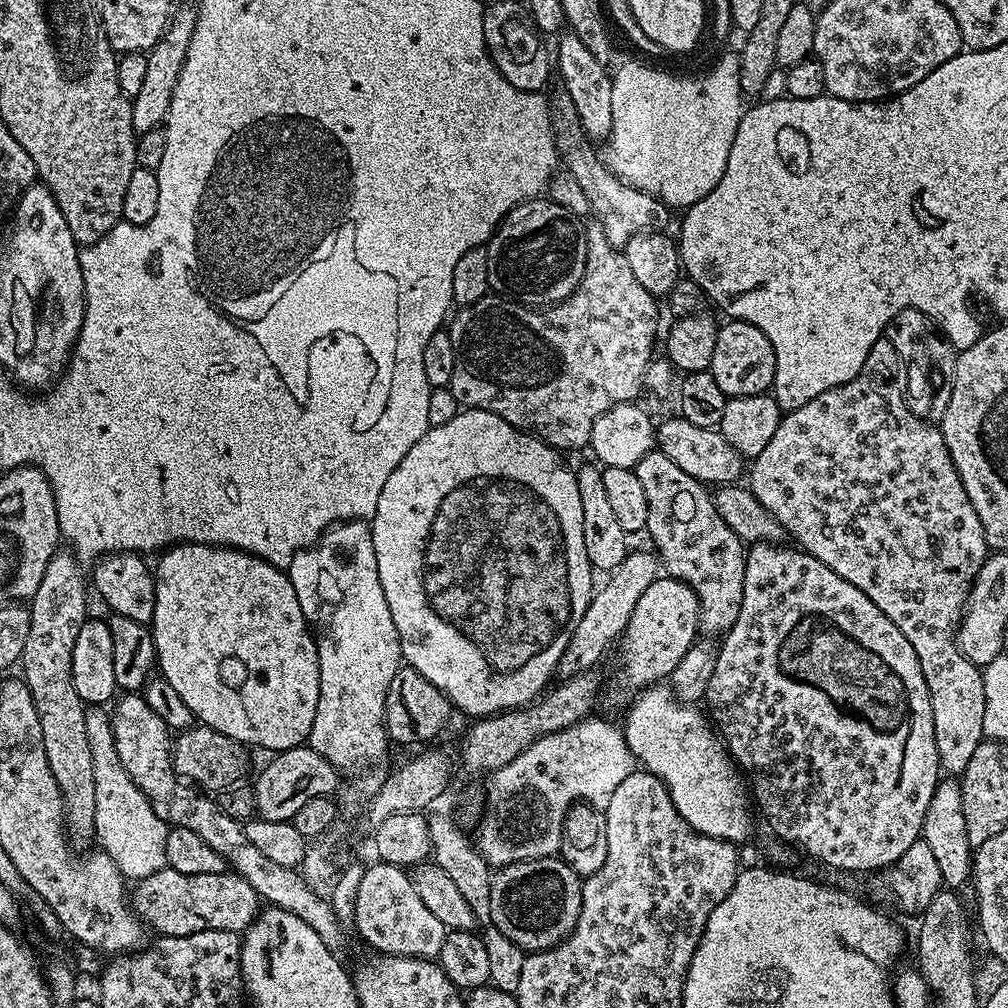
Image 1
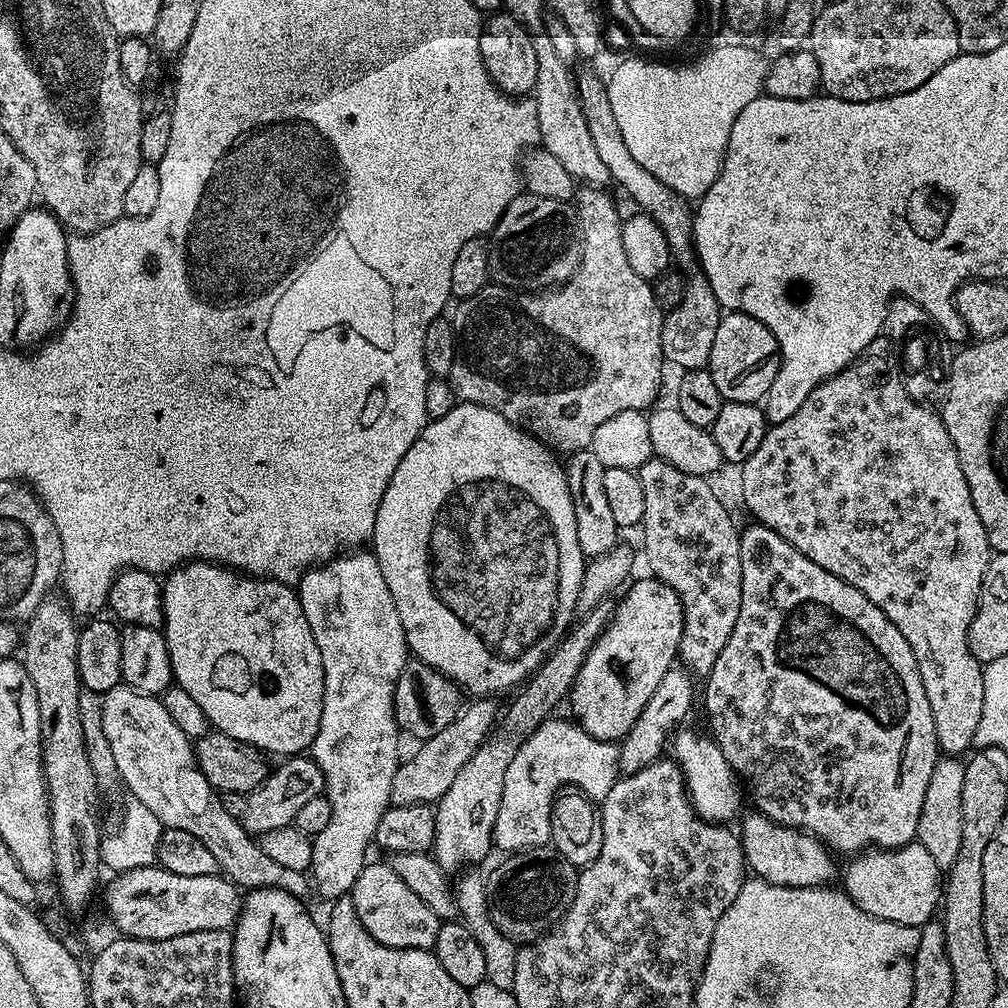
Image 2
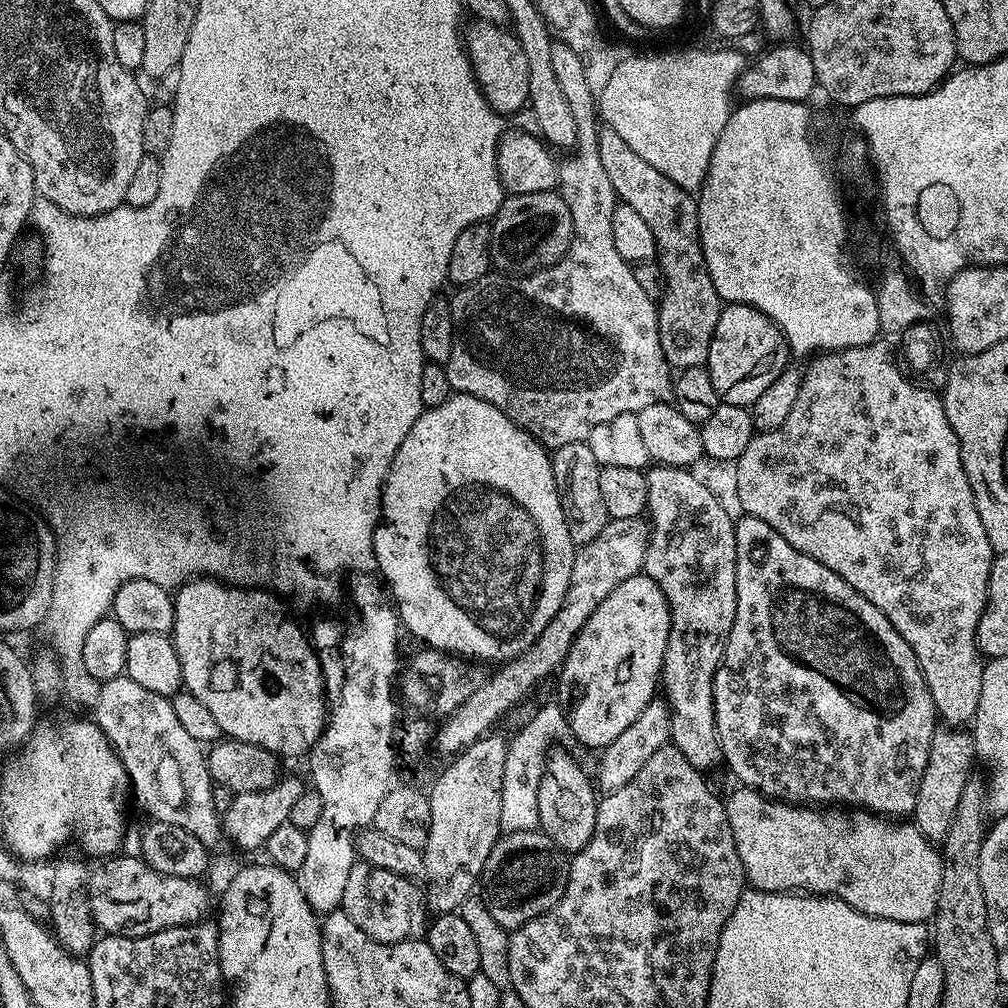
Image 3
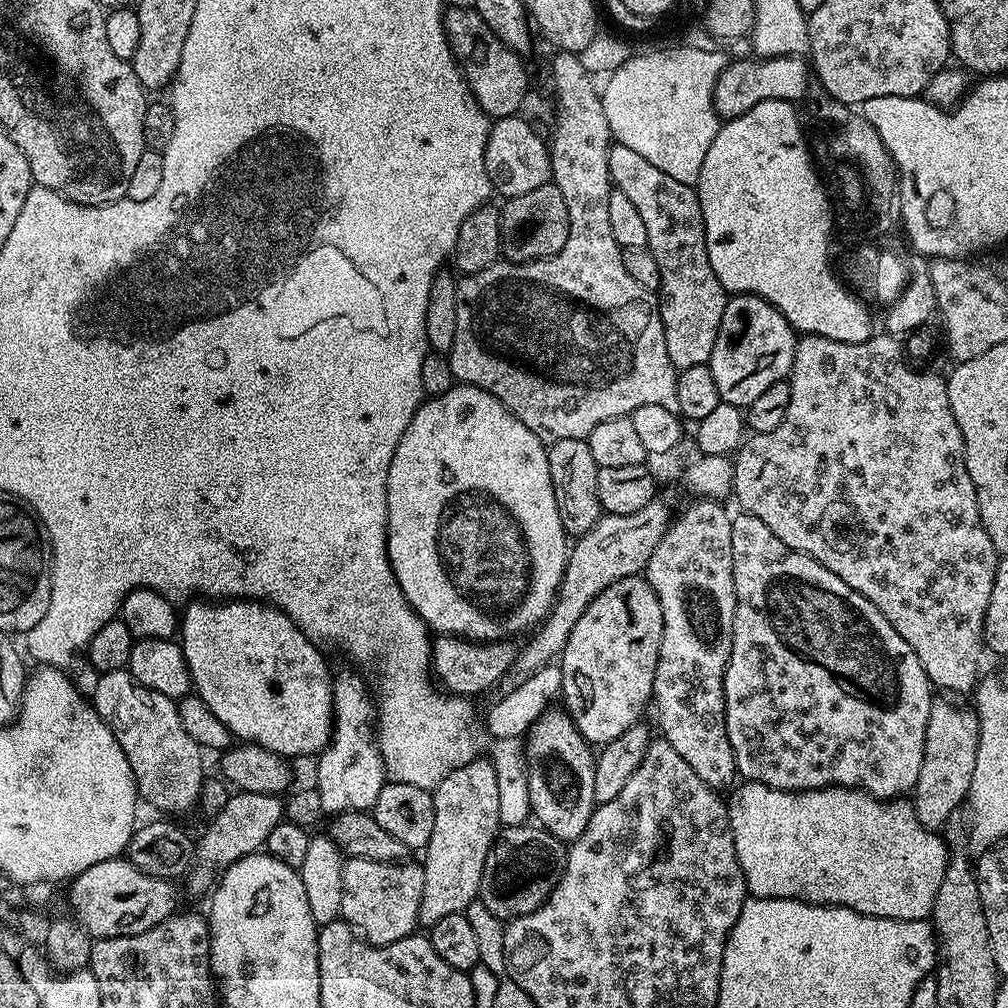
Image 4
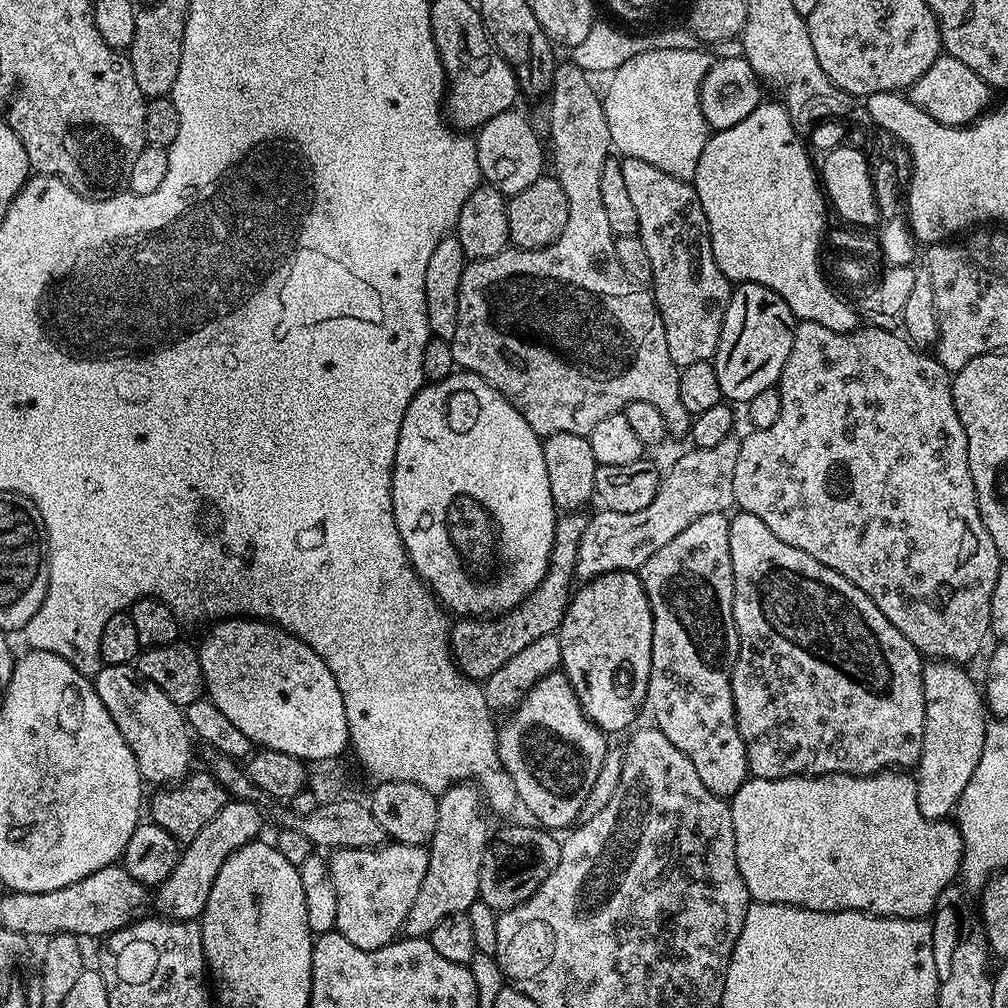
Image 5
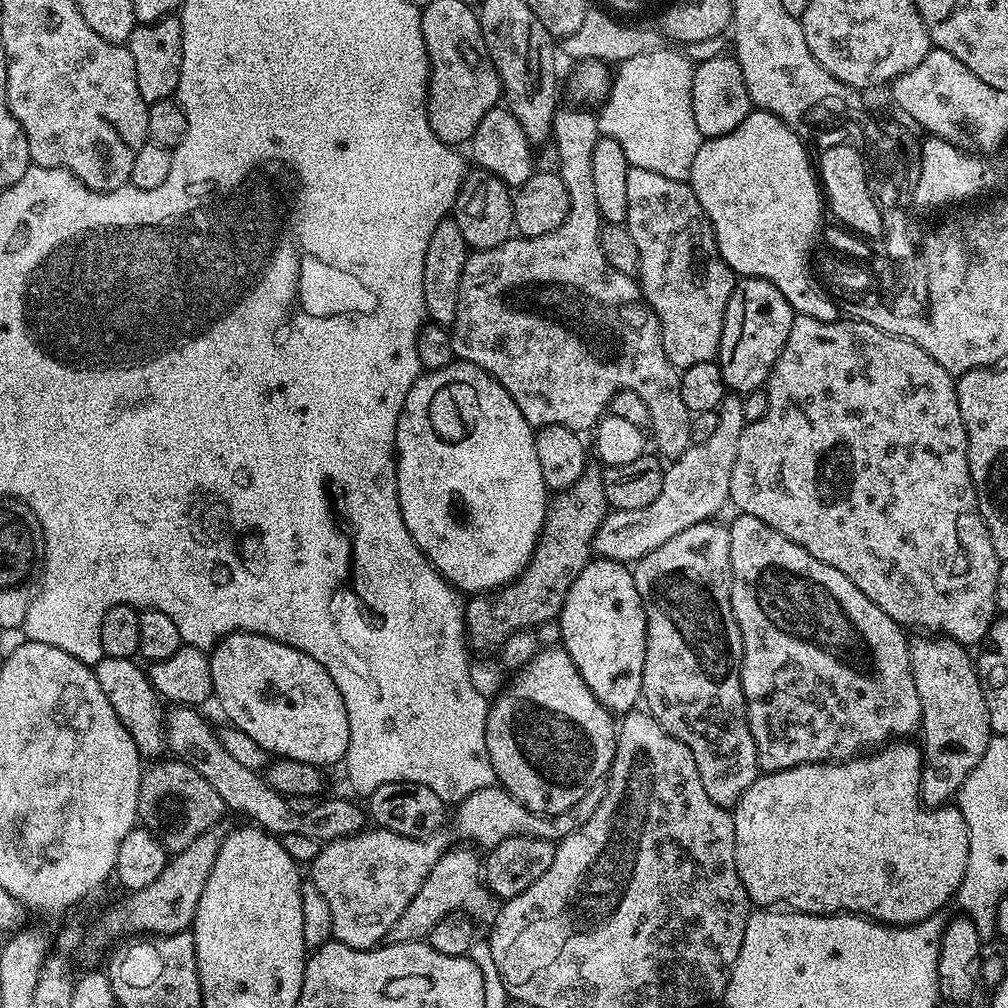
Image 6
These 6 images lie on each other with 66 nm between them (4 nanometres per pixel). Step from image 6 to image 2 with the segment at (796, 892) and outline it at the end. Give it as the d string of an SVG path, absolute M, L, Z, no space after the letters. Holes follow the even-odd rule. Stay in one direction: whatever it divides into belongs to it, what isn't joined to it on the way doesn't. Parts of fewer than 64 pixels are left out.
M749 811L748 817L743 817L744 825L738 828L740 845L744 851L744 863L747 871L753 877L770 882L774 886L794 886L795 888L818 888L833 883L836 876L836 864L833 853L825 848L815 836L807 835L799 828L783 828L782 825L773 822L769 816L763 816L761 812ZM919 842L903 844L901 848L891 850L865 850L849 860L852 861L844 868L842 891L862 910L866 910L866 914L911 928L920 928L937 915L942 904L942 870Z

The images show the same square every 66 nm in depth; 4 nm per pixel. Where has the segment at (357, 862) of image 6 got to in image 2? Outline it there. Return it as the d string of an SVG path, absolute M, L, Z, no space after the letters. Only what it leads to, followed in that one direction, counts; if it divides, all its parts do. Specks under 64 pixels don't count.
M365 863L350 895L362 926L366 926L369 934L382 946L435 949L441 920L432 913L430 906L426 906L426 902L422 902L422 898L418 898L418 894L414 894L414 890L410 890L410 886L406 886L406 882L402 882L402 878L398 878L398 874L394 874L391 863Z

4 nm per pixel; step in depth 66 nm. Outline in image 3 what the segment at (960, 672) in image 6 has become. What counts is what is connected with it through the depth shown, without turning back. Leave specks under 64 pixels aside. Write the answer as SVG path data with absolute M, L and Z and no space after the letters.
M944 726L934 734L930 742L930 758L918 786L918 798L911 815L916 829L928 840L942 842L946 838L950 822L954 822L956 817L962 790L966 787L968 777L973 775L972 760L976 759L976 741L967 731Z

